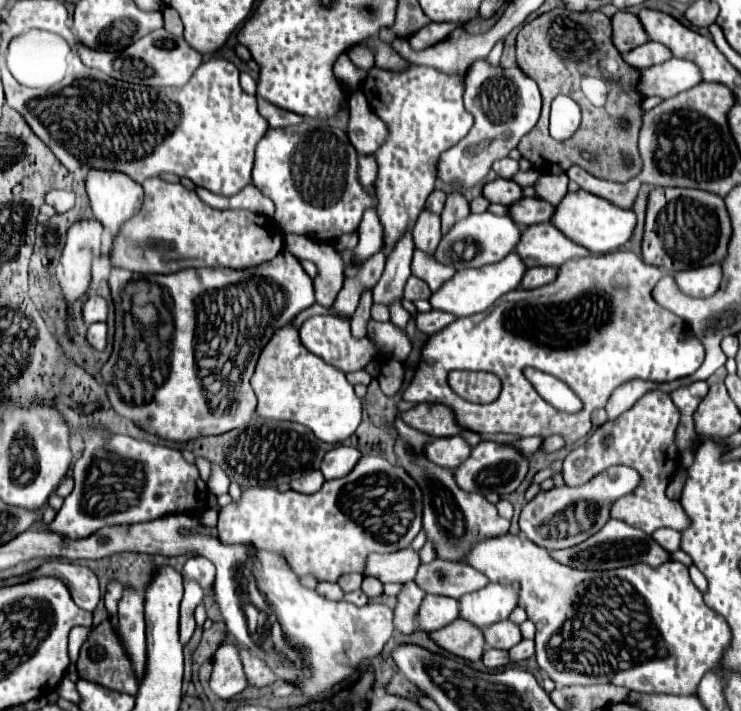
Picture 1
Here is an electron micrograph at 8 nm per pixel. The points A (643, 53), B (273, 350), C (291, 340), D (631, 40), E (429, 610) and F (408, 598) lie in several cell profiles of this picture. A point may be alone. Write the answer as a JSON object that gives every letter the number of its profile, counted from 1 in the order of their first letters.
{"A":1,"B":2,"C":2,"D":3,"E":4,"F":5}

